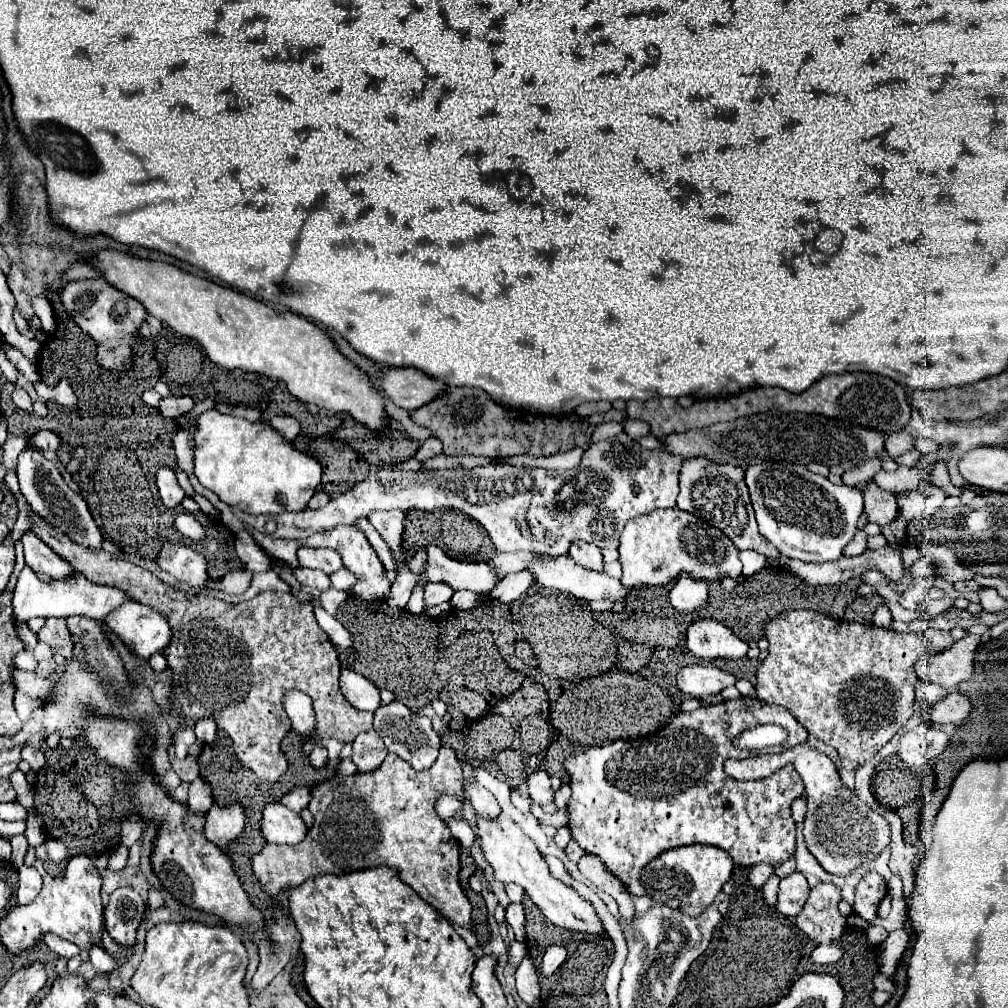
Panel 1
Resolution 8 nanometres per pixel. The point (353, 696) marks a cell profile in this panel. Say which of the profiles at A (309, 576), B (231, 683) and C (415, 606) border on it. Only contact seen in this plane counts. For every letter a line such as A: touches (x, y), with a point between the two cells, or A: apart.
A: apart
B: touches (348, 700)
C: apart

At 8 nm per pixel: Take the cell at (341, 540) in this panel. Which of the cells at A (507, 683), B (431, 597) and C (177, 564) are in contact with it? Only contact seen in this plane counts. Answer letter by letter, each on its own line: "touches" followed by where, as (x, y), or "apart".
A: touches (367, 600)
B: apart
C: apart

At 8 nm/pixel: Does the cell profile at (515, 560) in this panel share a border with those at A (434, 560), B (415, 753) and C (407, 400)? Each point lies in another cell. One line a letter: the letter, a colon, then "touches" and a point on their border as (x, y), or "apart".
A: touches (493, 570)
B: apart
C: apart

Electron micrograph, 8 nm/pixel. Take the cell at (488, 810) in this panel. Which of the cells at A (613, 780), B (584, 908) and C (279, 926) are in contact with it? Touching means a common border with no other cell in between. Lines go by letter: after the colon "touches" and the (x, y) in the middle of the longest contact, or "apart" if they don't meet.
A: apart
B: touches (487, 816)
C: touches (462, 789)

